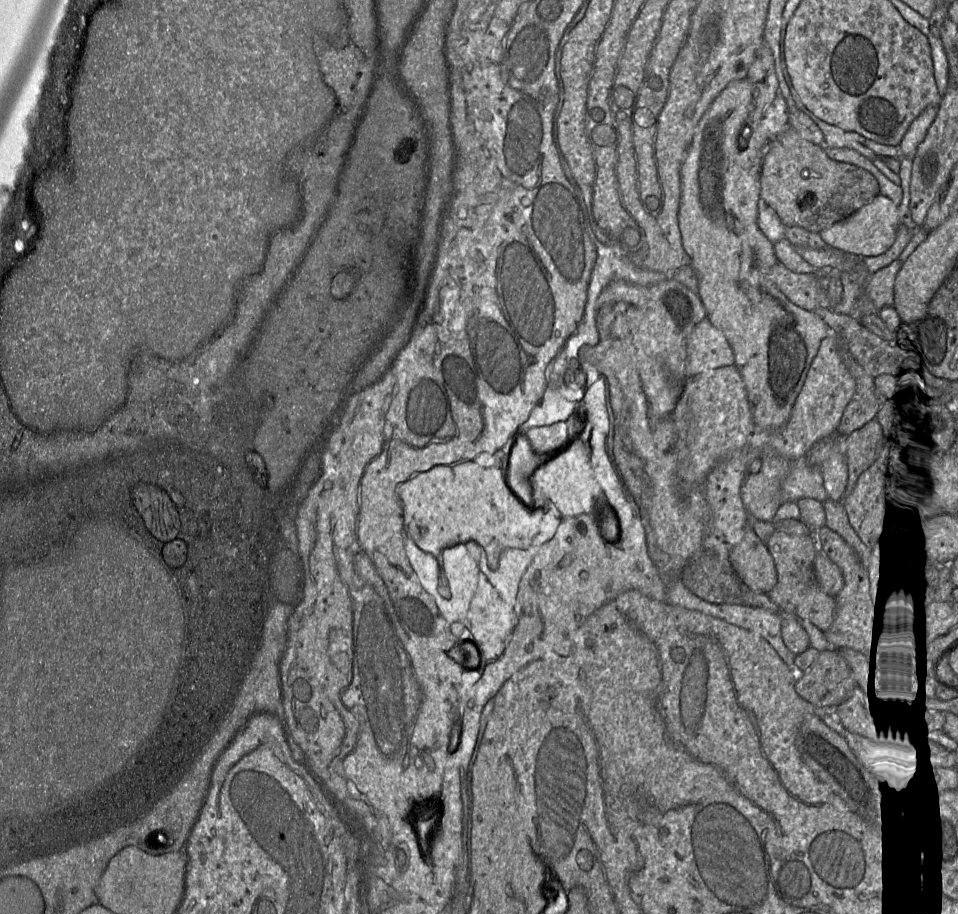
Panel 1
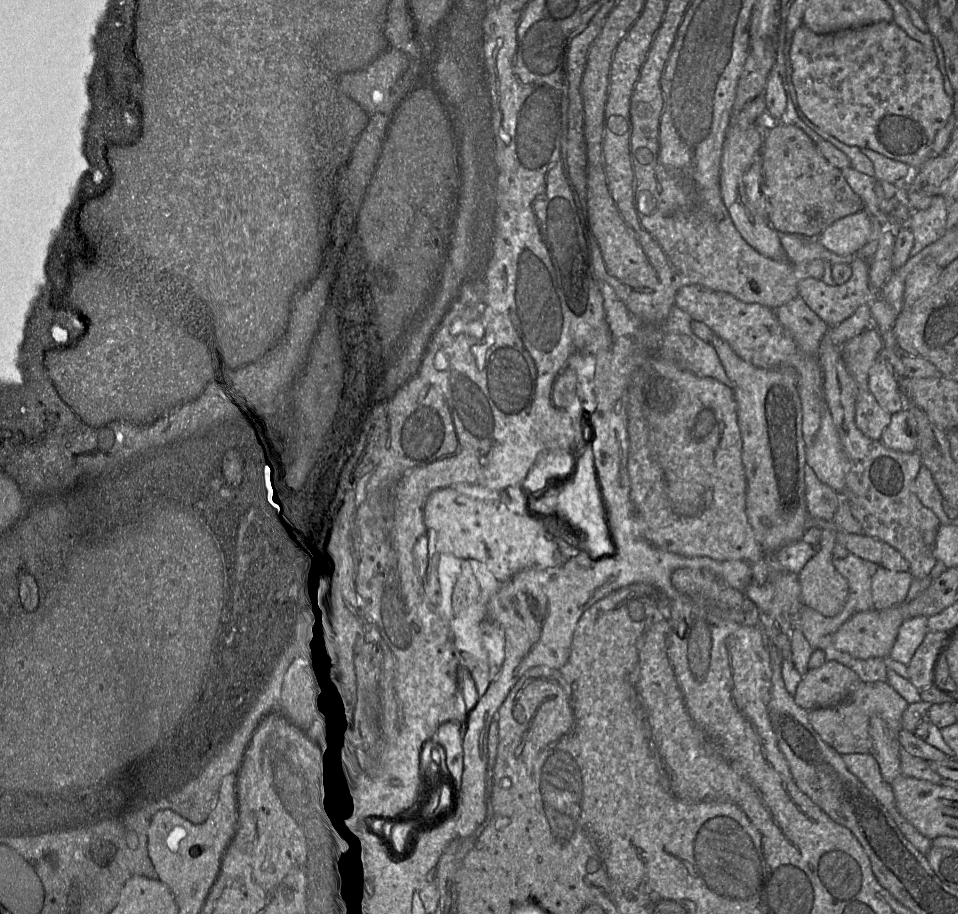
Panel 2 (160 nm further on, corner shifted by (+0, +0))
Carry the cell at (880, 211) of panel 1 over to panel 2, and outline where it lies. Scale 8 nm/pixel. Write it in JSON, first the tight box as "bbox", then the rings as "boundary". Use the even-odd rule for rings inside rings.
{"bbox":[818,211,871,255],"boundary":[[[865,211],[843,217],[818,236],[818,241],[837,255],[855,255],[869,240],[871,218]]]}

